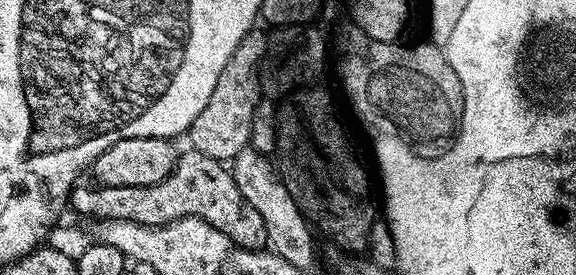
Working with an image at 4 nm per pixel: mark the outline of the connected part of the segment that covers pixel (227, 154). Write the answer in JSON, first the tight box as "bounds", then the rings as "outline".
{"bounds":[187,30,268,162],"outline":[[[253,30],[234,46],[234,54],[222,66],[222,74],[218,74],[218,82],[214,82],[214,94],[210,94],[210,102],[202,106],[202,114],[194,118],[187,130],[191,151],[201,152],[221,162],[231,162],[239,152],[249,147],[250,122],[254,118],[254,110],[262,99],[262,71],[264,55],[268,52],[268,40],[259,30]]]}

